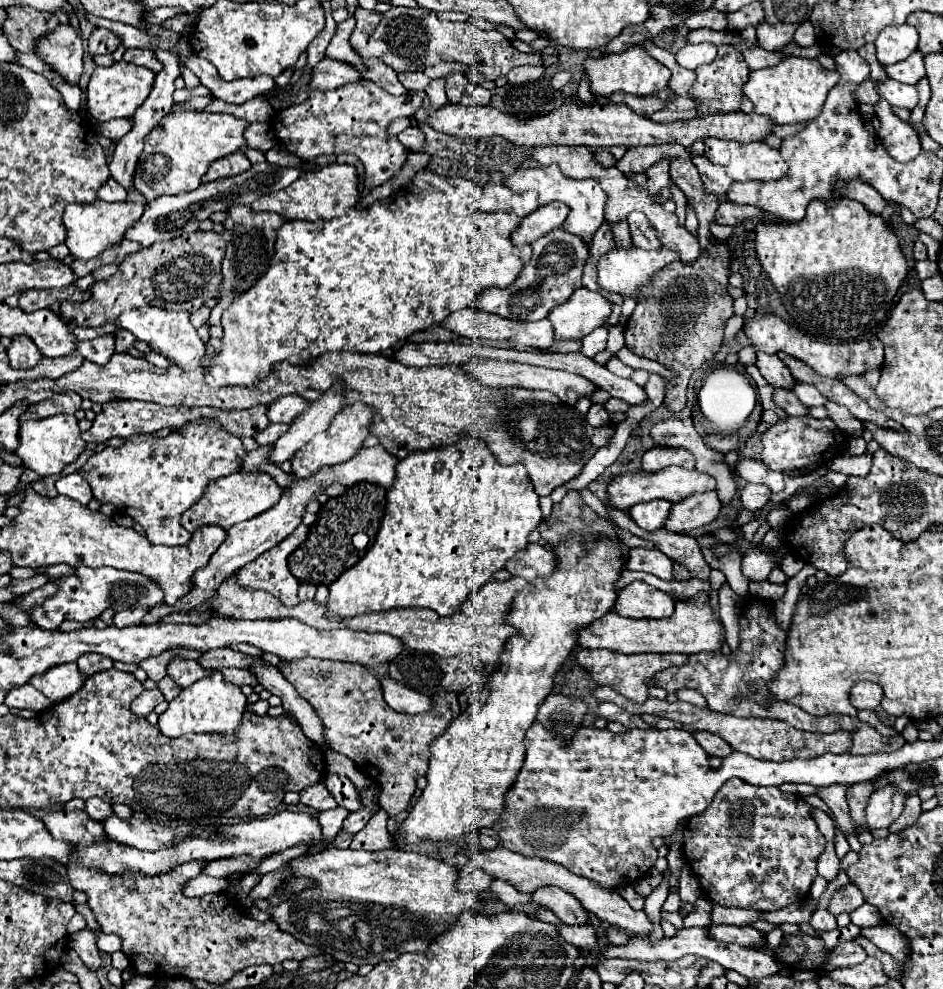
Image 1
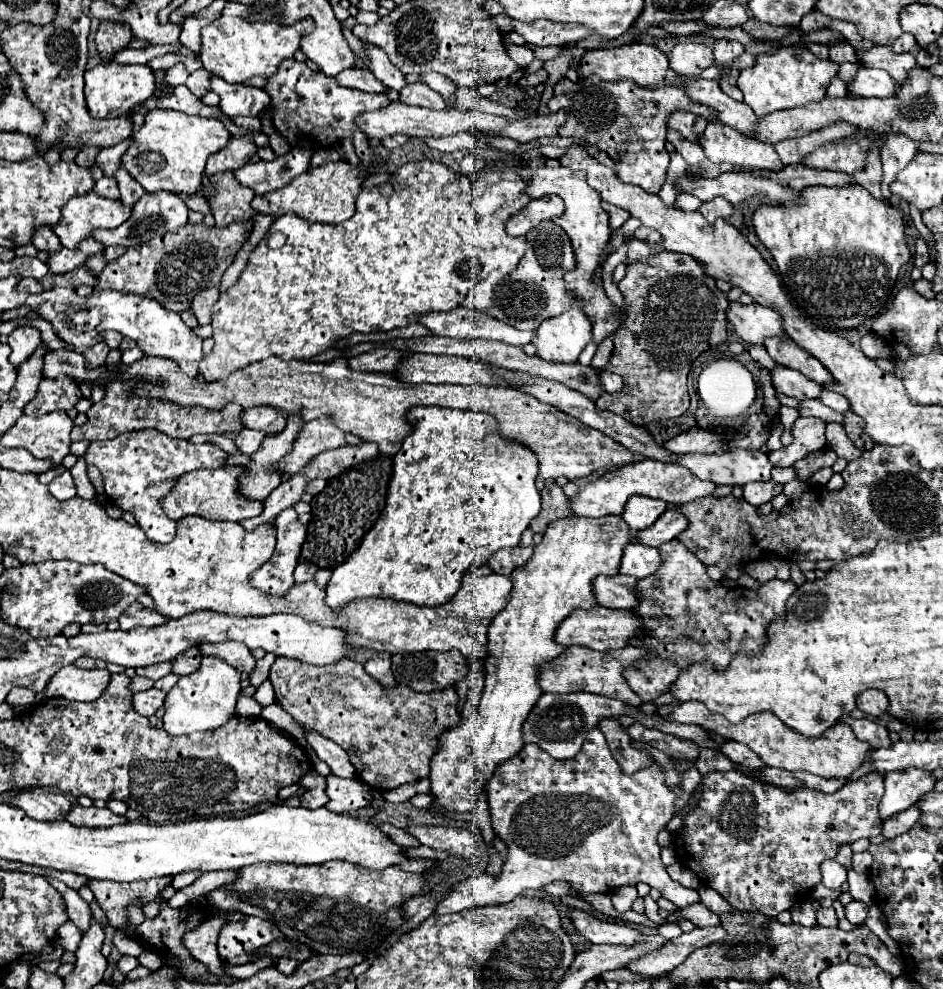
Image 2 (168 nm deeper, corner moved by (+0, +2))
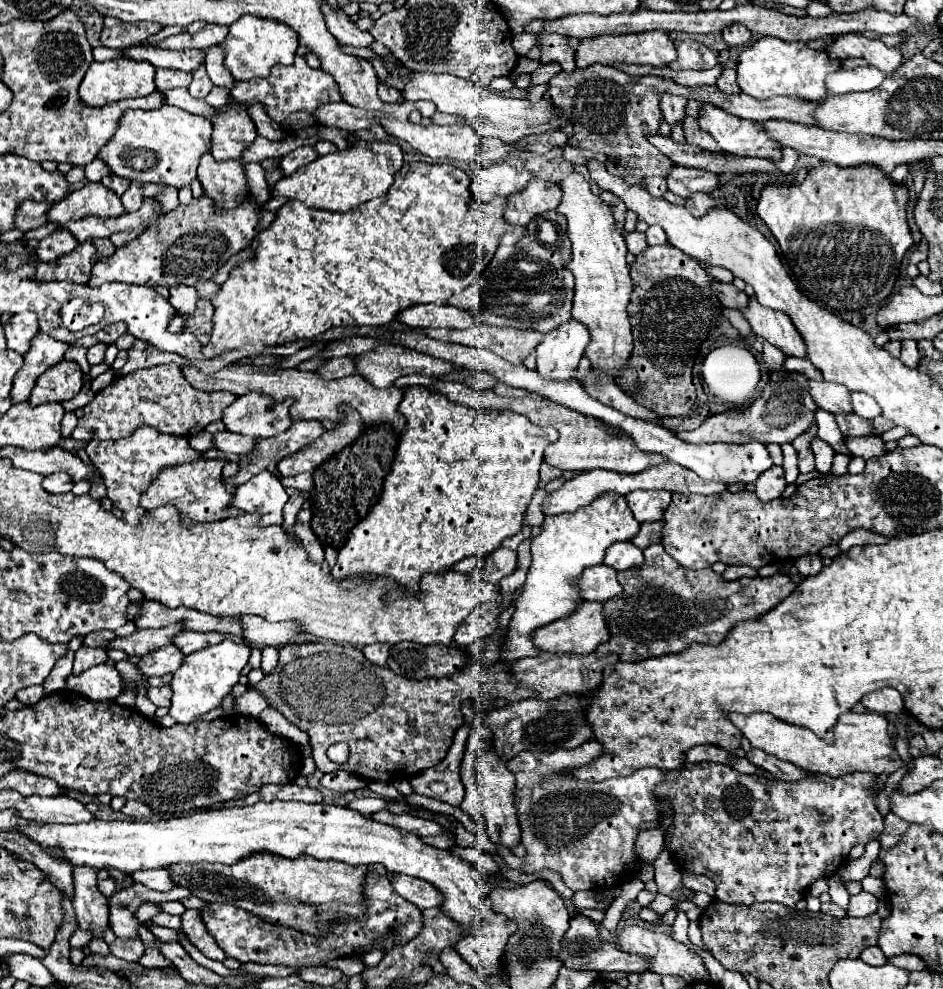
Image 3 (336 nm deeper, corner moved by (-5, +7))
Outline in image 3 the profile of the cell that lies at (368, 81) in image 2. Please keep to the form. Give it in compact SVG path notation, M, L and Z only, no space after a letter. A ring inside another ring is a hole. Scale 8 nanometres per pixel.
M378 83L378 97L384 101L384 103L396 103L400 99L400 91L386 85L386 83Z

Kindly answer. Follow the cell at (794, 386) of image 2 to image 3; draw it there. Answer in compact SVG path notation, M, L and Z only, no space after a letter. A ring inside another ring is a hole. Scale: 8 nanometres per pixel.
M808 379L808 393L816 405L828 413L850 413L850 391L844 385Z

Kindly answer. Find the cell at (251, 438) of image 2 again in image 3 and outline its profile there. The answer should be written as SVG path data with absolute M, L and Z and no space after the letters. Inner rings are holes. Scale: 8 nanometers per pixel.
M218 433L214 435L214 443L216 443L216 449L224 451L224 453L248 453L254 449L254 443L256 439L254 437L248 437L248 435L240 435L240 433Z

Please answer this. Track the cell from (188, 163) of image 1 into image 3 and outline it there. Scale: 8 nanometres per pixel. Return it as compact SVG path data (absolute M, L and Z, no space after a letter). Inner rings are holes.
M164 105L154 111L126 111L120 119L120 129L110 143L100 149L98 157L104 159L114 175L130 181L166 183L176 189L188 187L196 179L196 167L204 153L210 151L212 121L184 111L180 107Z

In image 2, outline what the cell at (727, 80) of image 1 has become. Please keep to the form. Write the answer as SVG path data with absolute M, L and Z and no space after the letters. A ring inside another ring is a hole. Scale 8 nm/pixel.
M715 40L713 52L715 52L715 62L733 62L737 56L745 52L745 48L743 44L733 40Z

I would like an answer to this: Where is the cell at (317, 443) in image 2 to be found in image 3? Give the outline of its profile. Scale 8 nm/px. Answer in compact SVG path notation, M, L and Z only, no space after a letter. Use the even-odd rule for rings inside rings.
M296 421L288 431L270 439L260 439L252 449L250 463L240 465L240 471L230 479L230 483L234 485L246 483L254 475L262 473L268 465L278 463L284 457L290 457L292 453L298 453L300 449L308 447L322 433L326 433L326 429L320 421Z

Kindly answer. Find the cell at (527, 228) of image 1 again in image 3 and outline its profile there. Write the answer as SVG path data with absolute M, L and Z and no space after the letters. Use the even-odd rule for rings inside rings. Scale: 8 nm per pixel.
M534 177L524 191L508 197L504 207L504 217L510 225L526 227L536 215L544 211L554 211L562 201L562 189L552 183Z

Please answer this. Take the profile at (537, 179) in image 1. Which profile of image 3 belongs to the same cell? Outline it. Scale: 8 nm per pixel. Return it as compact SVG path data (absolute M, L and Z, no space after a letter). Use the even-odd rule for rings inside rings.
M574 171L564 177L560 187L563 193L561 204L564 206L558 206L556 211L567 219L568 237L572 241L572 261L568 263L568 269L576 277L572 317L584 323L592 337L586 347L586 357L594 367L612 375L622 389L632 389L638 381L636 373L632 369L618 371L624 367L632 351L632 333L626 313L632 281L628 275L628 249L624 243L624 233L616 229L612 211L608 211L608 205L604 205L600 195L592 193L588 181L580 173Z

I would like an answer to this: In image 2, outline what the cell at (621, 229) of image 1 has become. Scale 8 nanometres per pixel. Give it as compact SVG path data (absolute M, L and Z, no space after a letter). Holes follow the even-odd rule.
M603 202L603 210L609 214L609 224L611 224L611 228L613 228L613 230L621 228L621 226L625 224L625 220L629 218L627 210L617 208L617 206L613 206L613 204L607 204L607 202Z

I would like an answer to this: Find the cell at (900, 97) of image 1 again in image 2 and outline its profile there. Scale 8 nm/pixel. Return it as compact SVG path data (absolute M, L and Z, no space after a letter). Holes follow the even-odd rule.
M859 66L855 78L847 84L847 92L851 96L861 96L861 98L887 98L891 94L895 94L895 80L879 68L867 68L867 66Z

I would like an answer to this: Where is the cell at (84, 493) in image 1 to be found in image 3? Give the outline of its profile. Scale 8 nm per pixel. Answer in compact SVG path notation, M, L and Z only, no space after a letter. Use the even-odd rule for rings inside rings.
M52 473L48 477L44 477L42 481L42 487L48 491L48 493L68 493L72 491L72 477L68 477L68 473Z

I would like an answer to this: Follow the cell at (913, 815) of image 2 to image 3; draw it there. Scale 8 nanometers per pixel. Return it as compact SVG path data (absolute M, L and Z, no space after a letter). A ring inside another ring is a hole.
M892 811L884 817L884 831L880 835L880 843L882 847L894 847L898 843L898 839L908 831L908 823L902 817L896 817Z

